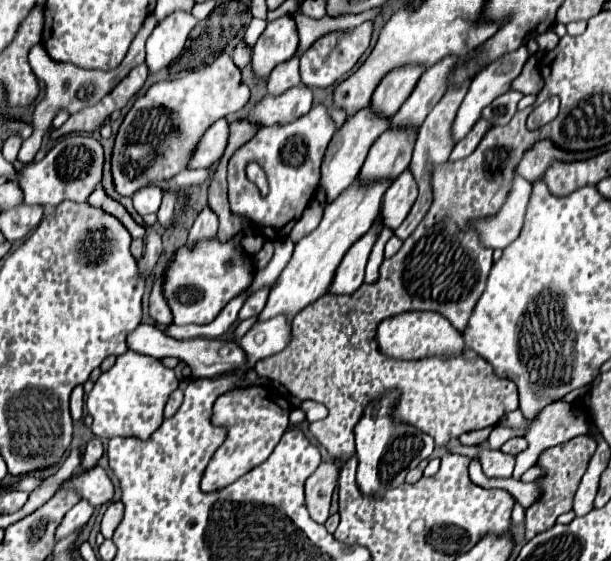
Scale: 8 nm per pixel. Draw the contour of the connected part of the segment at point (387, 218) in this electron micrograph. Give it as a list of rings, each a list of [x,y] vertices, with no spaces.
[[[408,170],[402,172],[382,198],[382,206],[380,206],[382,226],[396,230],[404,222],[406,214],[410,212],[410,206],[414,204],[416,194],[418,194],[418,188],[412,174]]]

